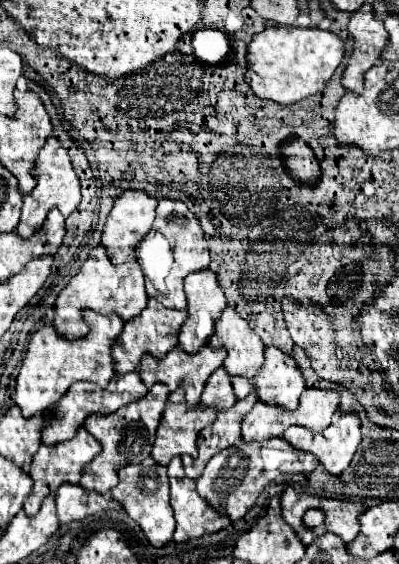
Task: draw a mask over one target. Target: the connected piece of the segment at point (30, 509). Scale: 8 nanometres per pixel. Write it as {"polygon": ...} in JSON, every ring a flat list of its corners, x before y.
{"polygon":[[84,427,78,429,78,433,70,439,70,441,60,441,54,445,40,445,38,453,32,459,30,465,30,477,34,479,34,489,30,493,30,497,26,497,24,503,24,513,28,513,28,517,36,515,42,499,50,493,54,493,62,483,78,483,78,479,82,477,82,469,102,451,102,445,98,443,98,439,94,439]]}

